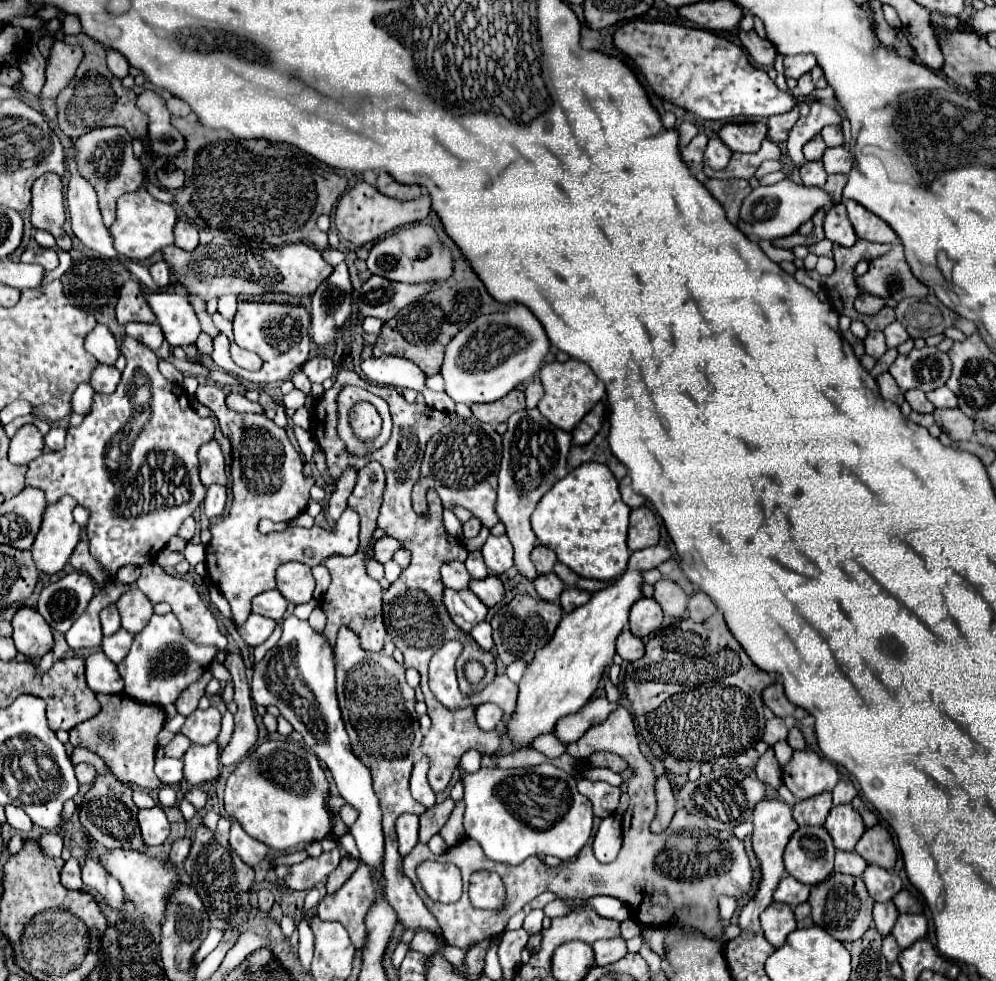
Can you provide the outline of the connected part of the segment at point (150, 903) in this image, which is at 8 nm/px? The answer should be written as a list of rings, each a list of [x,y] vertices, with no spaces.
[[[100,850],[100,862],[112,872],[128,898],[132,898],[134,906],[146,914],[150,920],[156,920],[162,924],[164,920],[164,908],[166,908],[166,896],[174,890],[174,884],[182,878],[176,874],[176,870],[168,868],[158,856],[150,856],[148,850],[136,852],[136,850]]]

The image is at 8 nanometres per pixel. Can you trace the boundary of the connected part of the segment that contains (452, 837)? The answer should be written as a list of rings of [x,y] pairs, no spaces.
[[[458,802],[450,820],[448,820],[448,824],[440,830],[440,836],[444,838],[444,842],[448,846],[454,846],[454,844],[458,844],[466,838],[464,828],[462,828],[462,814],[464,814],[464,802]]]

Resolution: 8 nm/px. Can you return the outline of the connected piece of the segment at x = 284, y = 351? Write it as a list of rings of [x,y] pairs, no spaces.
[[[238,302],[238,312],[236,312],[232,324],[234,324],[234,340],[236,340],[236,344],[246,348],[246,350],[256,352],[264,360],[264,366],[258,372],[250,372],[250,370],[244,370],[244,368],[236,366],[236,364],[218,364],[222,370],[226,370],[230,374],[236,374],[236,376],[240,376],[244,380],[250,380],[250,382],[256,382],[256,384],[274,384],[274,382],[286,380],[292,372],[300,370],[304,366],[304,362],[308,360],[308,354],[310,354],[310,314],[300,304]]]

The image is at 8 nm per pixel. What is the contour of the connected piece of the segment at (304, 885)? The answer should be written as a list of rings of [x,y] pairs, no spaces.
[[[334,846],[320,858],[306,858],[304,862],[292,866],[276,866],[276,876],[290,890],[310,890],[340,864],[340,858],[342,854],[338,846]]]

